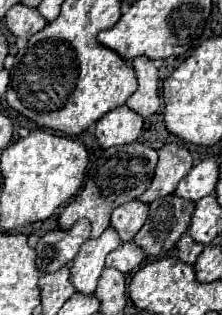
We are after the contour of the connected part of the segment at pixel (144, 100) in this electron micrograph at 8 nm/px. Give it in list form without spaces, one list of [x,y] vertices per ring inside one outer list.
[[[133,59],[133,69],[137,77],[137,91],[127,99],[127,107],[141,115],[143,119],[155,115],[161,107],[159,97],[159,71],[151,59]]]

